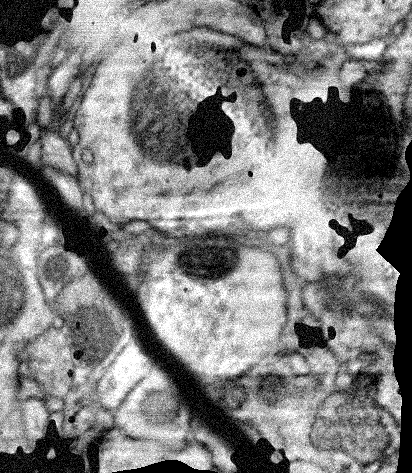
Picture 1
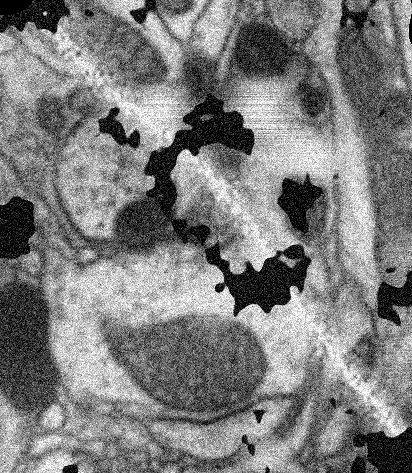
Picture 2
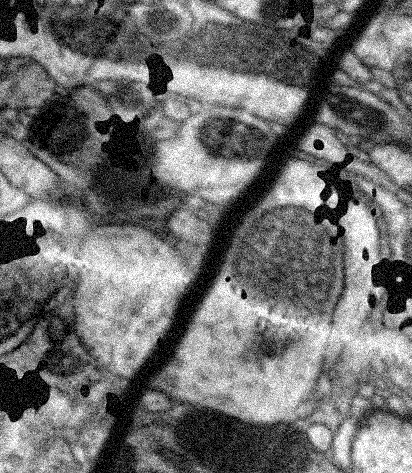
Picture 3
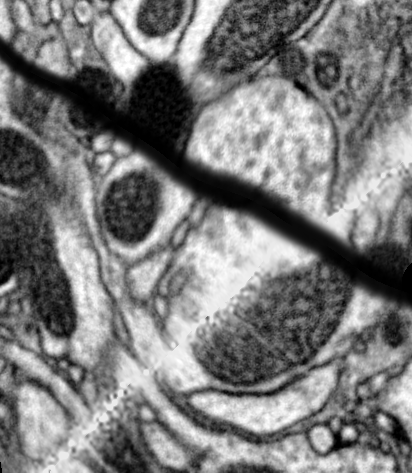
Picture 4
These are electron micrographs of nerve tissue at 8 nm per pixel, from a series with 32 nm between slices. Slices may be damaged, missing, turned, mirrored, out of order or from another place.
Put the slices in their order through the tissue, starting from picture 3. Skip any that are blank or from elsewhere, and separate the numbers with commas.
3, 2, 1, 4

